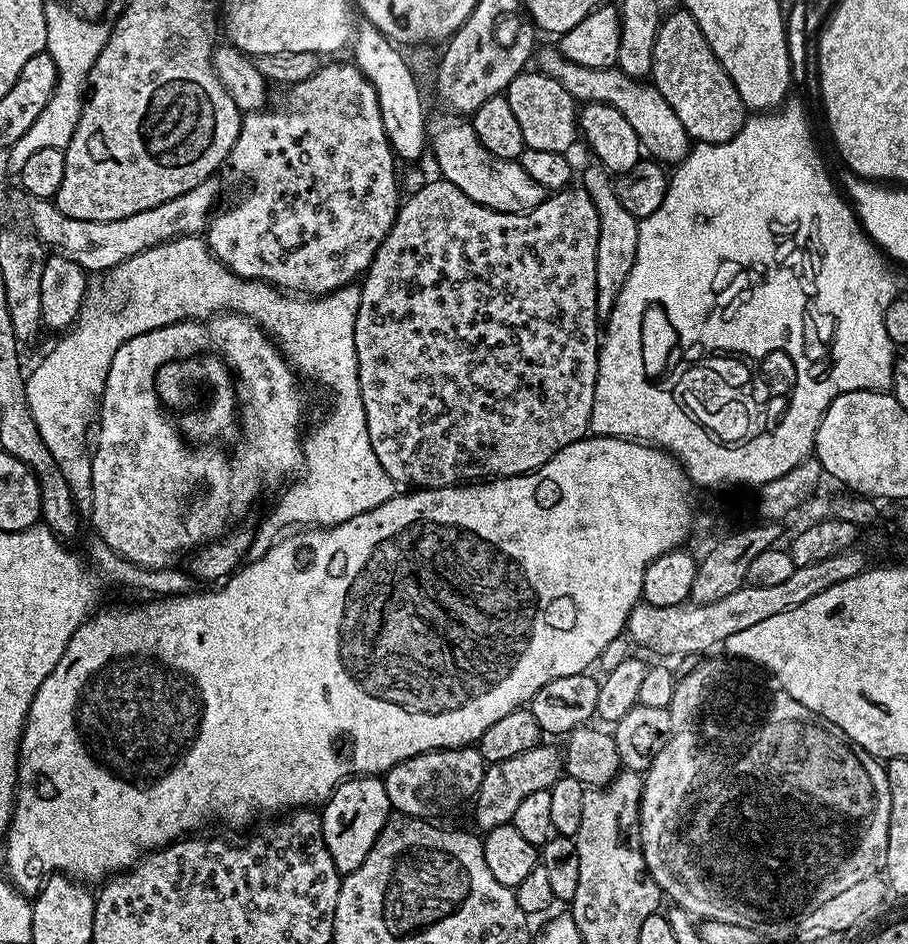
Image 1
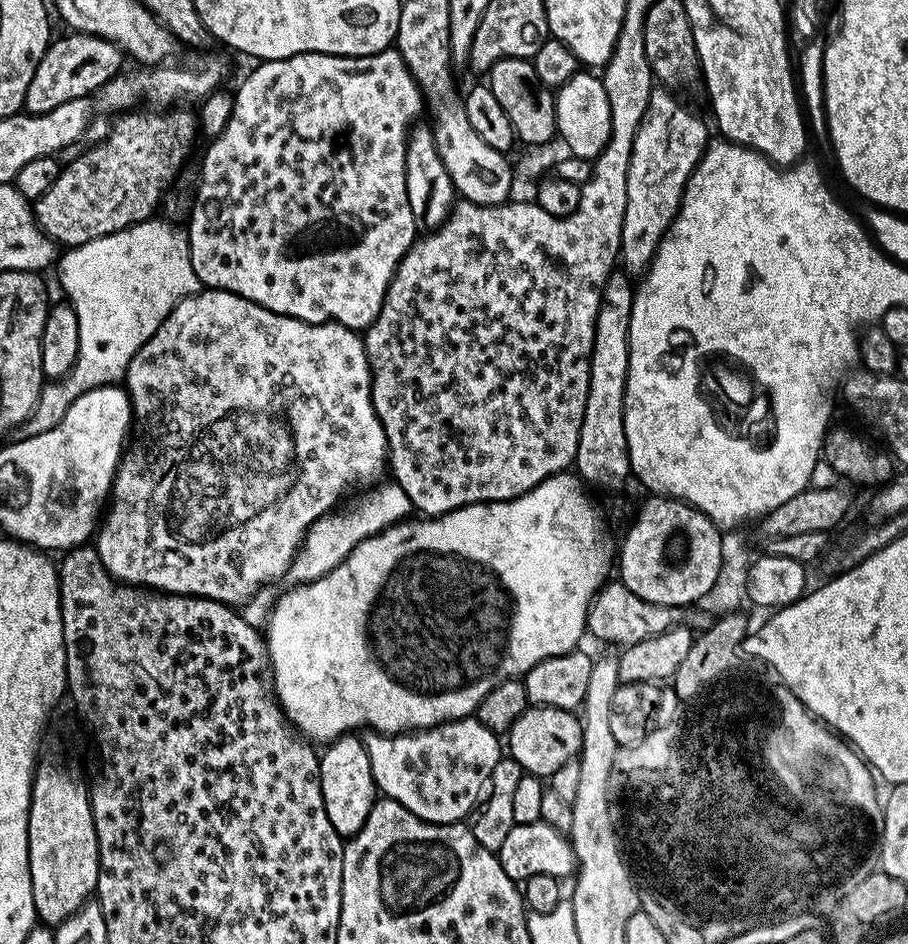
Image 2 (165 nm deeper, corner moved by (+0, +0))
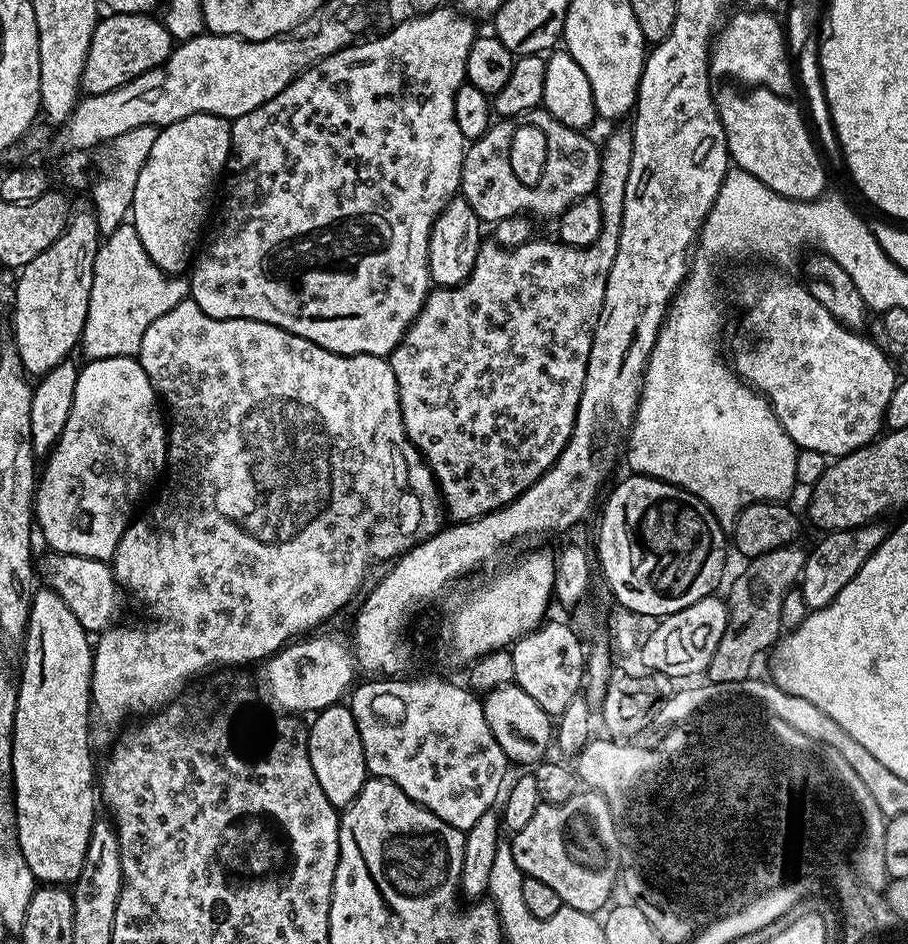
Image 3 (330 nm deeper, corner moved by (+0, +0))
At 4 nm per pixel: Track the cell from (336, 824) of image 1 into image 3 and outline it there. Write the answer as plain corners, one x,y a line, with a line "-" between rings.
343,703
331,704
322,709
315,713
313,720
316,721
308,728
310,766
314,766
314,774
318,774
318,786
322,786
326,798
330,798
337,810
343,810
350,802
354,802
354,798
358,798
362,786
370,779
362,738
351,707

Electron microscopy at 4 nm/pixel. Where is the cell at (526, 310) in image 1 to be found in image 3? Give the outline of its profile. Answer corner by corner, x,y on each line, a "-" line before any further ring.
616,128
600,148
600,181
596,184
594,195
602,206
602,230
598,238
590,246
575,248
569,244
561,244
555,239
535,240
529,238
516,248
502,248
495,242
481,243
478,258
474,262
474,270
457,288
433,287
424,299
422,310
414,318
414,322
406,330
402,342
393,350
390,363
394,370
394,378
398,382
398,398
402,410
402,422
411,442
421,456
424,457
432,476
436,479
436,487
440,493
443,507
452,515
453,521
476,520
504,508
514,498
518,498
544,472
549,472
554,462
562,454
566,442
570,442
570,434
574,430
578,402
582,398
582,386
586,382
586,366
590,362
590,346
594,342
594,330
598,322
598,314
604,305
606,282
610,274
610,266
614,266
614,254
618,254
618,238
622,226
622,214
626,206
626,178
630,178
630,162
632,161
632,129

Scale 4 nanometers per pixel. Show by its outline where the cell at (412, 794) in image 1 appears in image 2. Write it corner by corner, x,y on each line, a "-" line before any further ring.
474,716
460,720
449,720
432,728
412,730
407,733
367,733
365,748
370,758
371,774
377,789
390,800
406,806
412,814
431,824
454,824
465,821
472,813
485,782
494,766
502,758
502,744
499,735
482,726

